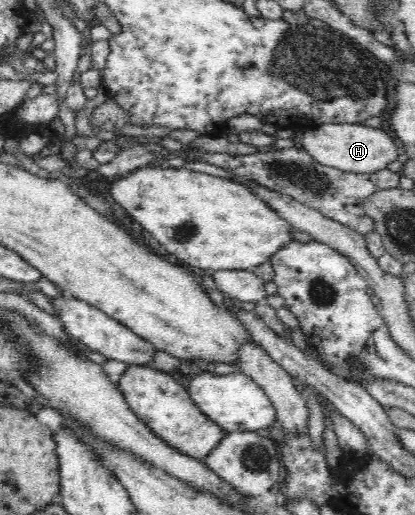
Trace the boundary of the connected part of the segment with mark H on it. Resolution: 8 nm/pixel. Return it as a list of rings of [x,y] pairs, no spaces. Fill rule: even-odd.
[[[325,124],[315,128],[304,129],[304,133],[299,137],[304,150],[315,158],[319,163],[329,167],[335,167],[341,171],[353,173],[373,173],[380,169],[387,168],[387,164],[397,159],[397,145],[393,138],[383,129],[373,129],[361,124]]]

